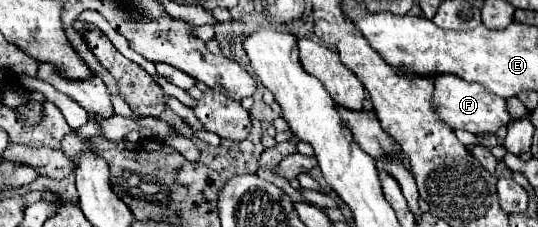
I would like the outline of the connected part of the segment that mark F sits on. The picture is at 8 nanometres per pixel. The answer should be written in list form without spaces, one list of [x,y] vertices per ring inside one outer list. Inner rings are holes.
[[[436,76],[434,78],[434,108],[438,116],[452,128],[452,130],[468,130],[472,134],[494,134],[500,126],[510,122],[510,112],[506,108],[506,100],[494,96],[484,90],[482,84],[466,82],[458,76]]]

